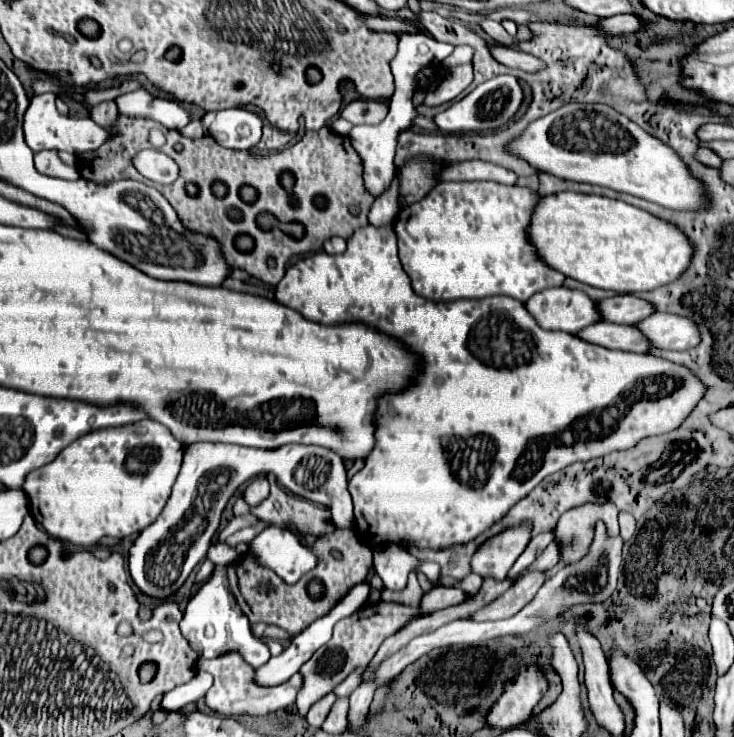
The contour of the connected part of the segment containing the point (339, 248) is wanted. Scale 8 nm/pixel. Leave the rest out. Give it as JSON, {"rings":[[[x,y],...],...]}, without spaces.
{"rings":[[[333,237],[333,239],[327,239],[325,241],[325,245],[323,245],[323,249],[327,251],[327,253],[343,253],[345,251],[345,247],[347,247],[347,241],[345,239],[341,239],[341,237]]]}

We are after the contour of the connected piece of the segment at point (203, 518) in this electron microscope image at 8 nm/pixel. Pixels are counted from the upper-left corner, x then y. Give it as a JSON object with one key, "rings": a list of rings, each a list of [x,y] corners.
{"rings":[[[227,443],[187,445],[173,493],[157,517],[129,549],[129,573],[135,585],[157,599],[177,591],[193,567],[205,559],[207,549],[219,529],[221,513],[241,485],[259,475],[273,473],[291,493],[321,503],[331,509],[339,527],[353,527],[353,503],[347,491],[347,469],[343,459],[325,447],[283,445],[277,449],[255,449]]]}

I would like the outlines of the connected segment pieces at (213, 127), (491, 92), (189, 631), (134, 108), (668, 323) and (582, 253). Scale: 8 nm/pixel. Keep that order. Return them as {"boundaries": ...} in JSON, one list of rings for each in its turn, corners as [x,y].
{"boundaries":[[[[227,109],[205,113],[201,119],[205,135],[213,137],[221,147],[249,151],[261,139],[261,119],[247,109]]],[[[499,75],[485,83],[481,83],[477,89],[473,89],[467,97],[453,103],[453,107],[445,109],[435,117],[435,123],[441,131],[447,133],[479,133],[479,131],[493,131],[503,125],[507,125],[515,113],[519,111],[523,103],[523,89],[519,81],[513,75]]],[[[217,565],[211,579],[207,583],[203,583],[199,587],[199,591],[189,599],[183,621],[181,621],[181,633],[191,643],[191,647],[199,653],[199,657],[211,659],[211,657],[217,657],[219,653],[237,649],[239,653],[243,653],[245,661],[255,665],[255,669],[257,669],[269,661],[271,653],[261,639],[255,639],[251,635],[249,619],[239,609],[233,593],[229,591],[229,581],[227,581],[225,571],[227,571],[225,565]]],[[[145,89],[123,93],[115,99],[119,113],[125,117],[147,117],[165,127],[181,129],[189,123],[189,113],[171,97],[155,97]]],[[[653,313],[647,321],[639,323],[645,337],[651,337],[659,349],[675,349],[685,351],[693,349],[701,343],[701,331],[697,323],[689,317],[673,315],[673,313]]],[[[555,193],[539,201],[531,241],[547,265],[581,283],[619,293],[653,291],[677,281],[695,257],[689,237],[665,219],[603,195]]]]}

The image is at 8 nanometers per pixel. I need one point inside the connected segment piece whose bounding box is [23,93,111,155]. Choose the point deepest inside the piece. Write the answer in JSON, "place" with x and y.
{"place":[44,128]}

